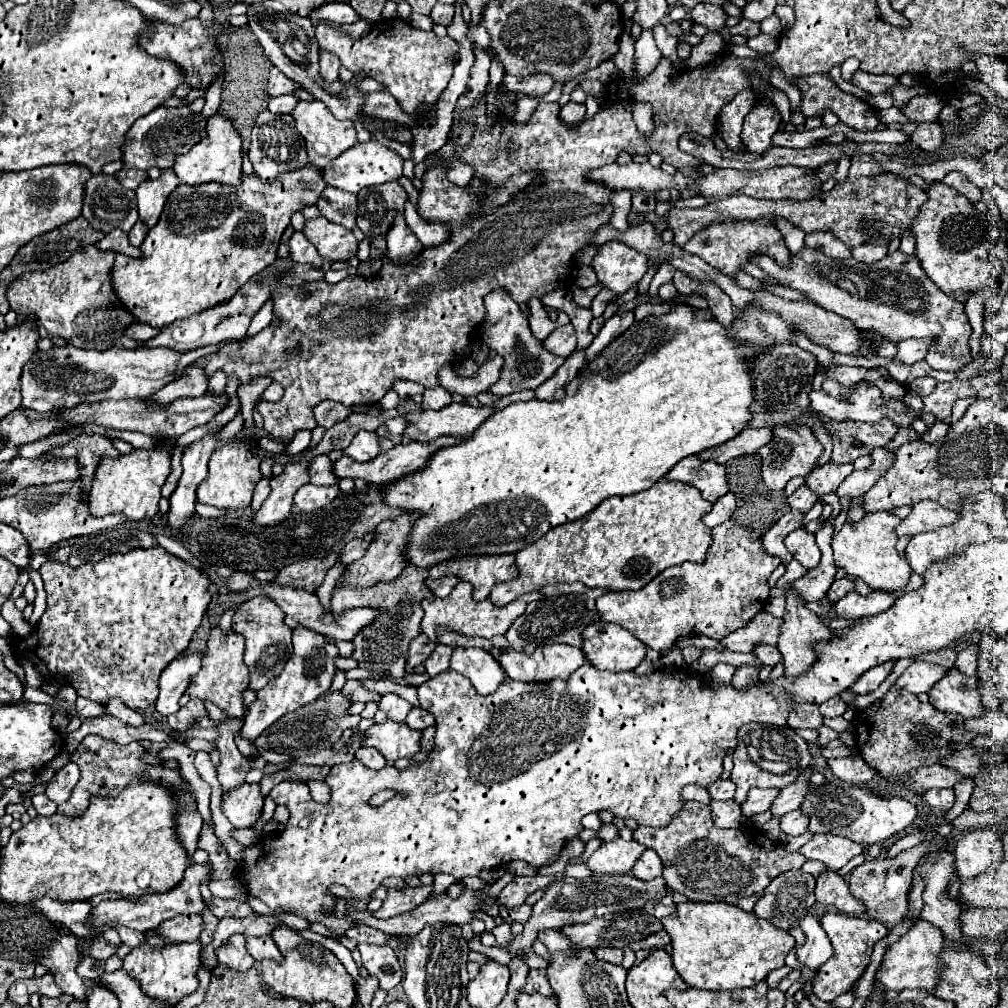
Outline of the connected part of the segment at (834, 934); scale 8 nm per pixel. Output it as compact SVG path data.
M829 912L819 922L821 922L823 930L827 932L827 936L829 936L833 948L835 948L835 954L831 956L829 962L825 962L817 970L817 976L815 976L815 982L813 982L813 994L817 998L825 1000L825 1002L833 1002L837 996L849 992L855 986L855 982L863 976L865 968L871 962L871 952L873 952L875 942L885 938L889 930L887 930L885 924L881 924L877 920L845 916L841 912Z

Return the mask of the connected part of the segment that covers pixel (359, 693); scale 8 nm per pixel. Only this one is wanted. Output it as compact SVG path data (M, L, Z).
M347 680L341 691L345 696L349 696L347 700L355 700L355 702L379 702L381 698L377 692L365 690L358 680Z

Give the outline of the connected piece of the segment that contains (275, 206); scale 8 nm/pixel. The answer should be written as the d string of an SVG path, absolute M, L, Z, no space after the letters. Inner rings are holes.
M313 166L301 168L301 172L289 172L289 176L281 176L281 180L275 180L273 184L261 184L261 180L257 180L253 174L243 176L237 188L223 184L203 184L197 188L179 184L169 196L159 222L145 236L141 244L141 256L127 258L123 254L115 254L115 264L111 268L113 292L121 300L121 306L137 322L149 324L153 328L161 328L175 320L213 308L229 300L249 278L275 262L279 240L289 226L291 214L315 204L323 188L325 182L321 170Z

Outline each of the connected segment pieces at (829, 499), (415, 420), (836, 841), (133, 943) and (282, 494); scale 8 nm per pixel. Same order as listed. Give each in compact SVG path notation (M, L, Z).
M831 492L829 494L825 494L825 496L822 496L821 499L823 500L823 502L827 502L829 505L832 506L833 511L828 521L831 524L834 524L834 520L841 512L840 498L837 496L836 492Z
M449 404L443 410L419 410L409 412L409 426L405 434L413 440L429 442L437 436L463 436L467 438L481 422L495 412L493 406L467 406L467 404Z
M813 834L813 838L801 846L799 850L805 858L819 860L827 864L831 870L843 868L853 856L863 852L863 846L845 838L845 836L833 836L833 834Z
M119 926L117 928L119 936L121 936L121 944L117 948L117 956L123 960L133 948L145 944L145 934L143 932L137 932L137 930L131 930L131 928L125 928L125 926Z
M307 462L287 464L281 476L271 478L271 494L257 510L253 518L255 524L261 524L261 526L281 524L291 514L295 492L309 482L309 472L305 464Z

